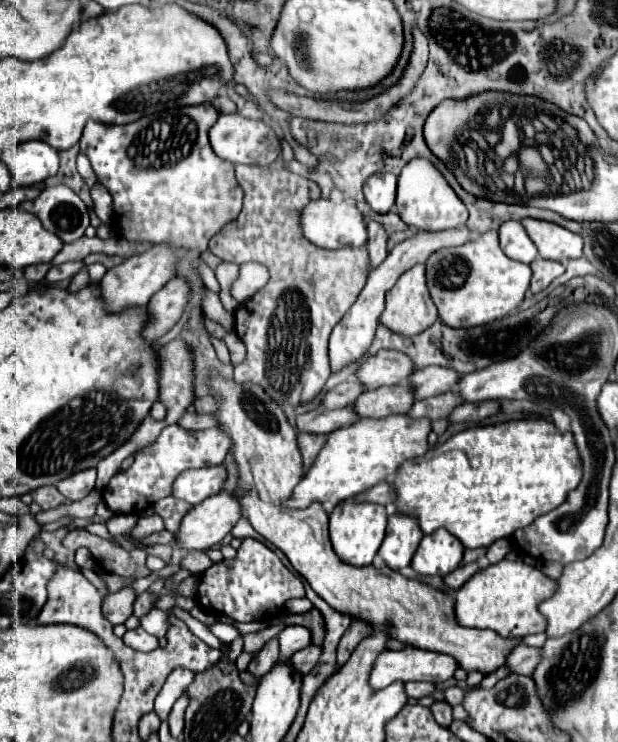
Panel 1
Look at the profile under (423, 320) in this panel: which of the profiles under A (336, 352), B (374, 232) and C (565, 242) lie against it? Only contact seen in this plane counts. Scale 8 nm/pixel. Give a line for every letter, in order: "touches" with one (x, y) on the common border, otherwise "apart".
A: touches (393, 285)
B: apart
C: apart

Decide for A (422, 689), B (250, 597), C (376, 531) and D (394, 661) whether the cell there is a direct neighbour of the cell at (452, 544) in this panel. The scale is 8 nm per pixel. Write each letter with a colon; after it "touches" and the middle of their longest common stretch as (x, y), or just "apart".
A: apart
B: apart
C: apart
D: apart

